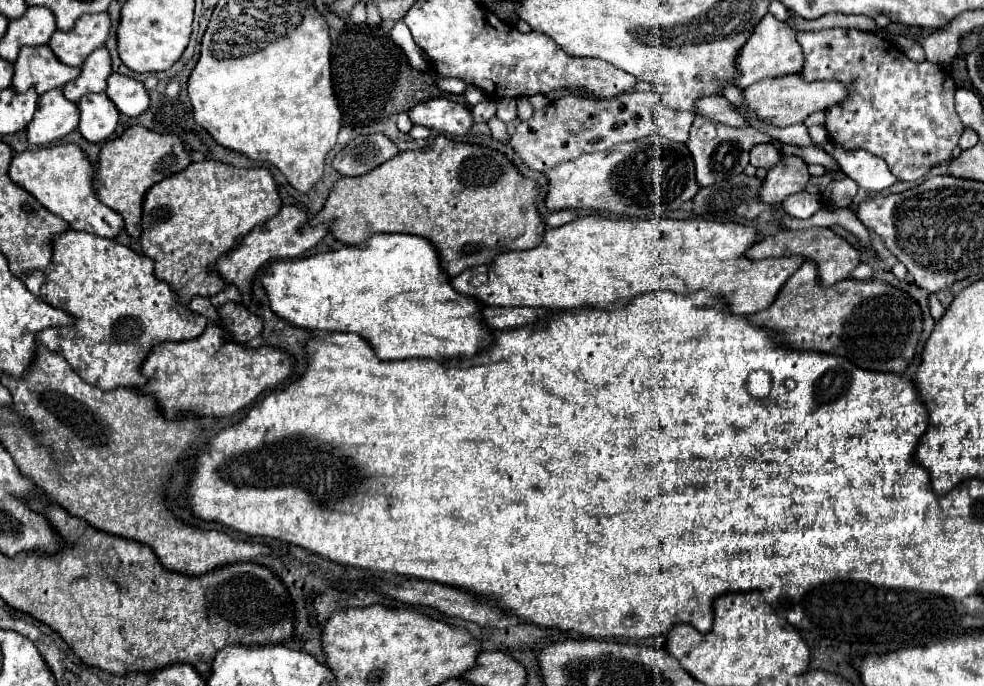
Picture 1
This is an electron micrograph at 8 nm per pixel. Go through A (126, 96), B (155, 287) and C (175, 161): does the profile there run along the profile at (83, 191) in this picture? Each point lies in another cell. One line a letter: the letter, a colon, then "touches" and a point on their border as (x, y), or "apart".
A: apart
B: touches (92, 233)
C: touches (102, 201)

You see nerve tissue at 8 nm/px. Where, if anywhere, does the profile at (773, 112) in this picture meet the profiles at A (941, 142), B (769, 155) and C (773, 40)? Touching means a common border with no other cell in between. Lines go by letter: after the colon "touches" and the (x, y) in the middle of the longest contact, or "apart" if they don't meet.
A: touches (829, 79)
B: apart
C: touches (772, 76)

